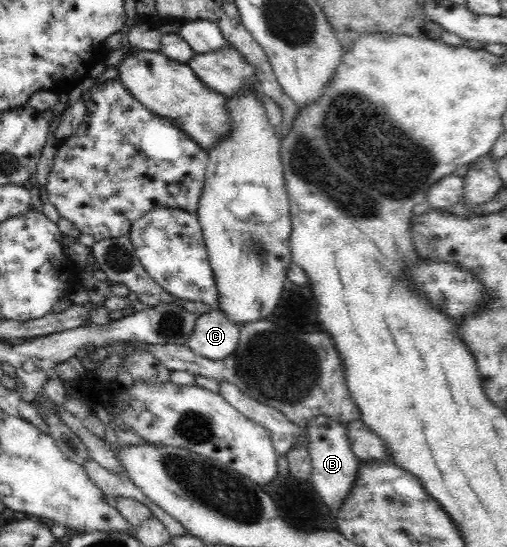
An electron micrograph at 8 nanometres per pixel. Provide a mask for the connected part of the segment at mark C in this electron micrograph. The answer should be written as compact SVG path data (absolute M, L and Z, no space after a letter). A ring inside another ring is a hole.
M220 308L201 314L187 345L197 354L211 361L229 357L240 338L240 327L229 320Z

